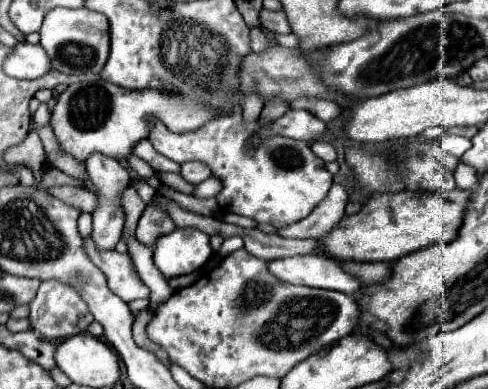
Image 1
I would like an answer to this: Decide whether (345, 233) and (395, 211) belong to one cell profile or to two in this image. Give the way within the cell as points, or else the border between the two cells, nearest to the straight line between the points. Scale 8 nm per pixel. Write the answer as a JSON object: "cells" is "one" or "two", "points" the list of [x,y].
{"cells":"one","points":[[400,229]]}

